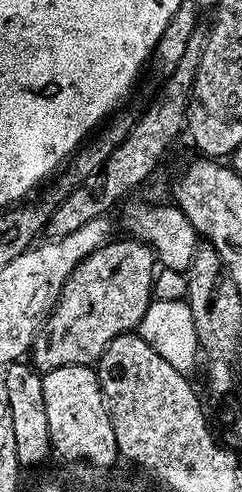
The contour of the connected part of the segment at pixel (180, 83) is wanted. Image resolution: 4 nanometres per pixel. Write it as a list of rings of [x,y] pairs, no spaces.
[[[197,25],[194,33],[190,33],[190,45],[186,45],[186,53],[178,61],[178,65],[163,80],[160,96],[148,107],[144,116],[137,118],[132,124],[130,133],[110,153],[110,157],[101,165],[99,171],[88,175],[61,201],[48,219],[46,235],[55,241],[62,237],[70,237],[77,229],[82,229],[86,221],[94,221],[109,214],[115,203],[120,203],[124,195],[136,191],[156,171],[164,150],[175,141],[176,134],[183,132],[186,127],[186,116],[190,102],[192,82],[198,73],[198,65],[202,57],[202,49],[208,40],[208,27]]]

